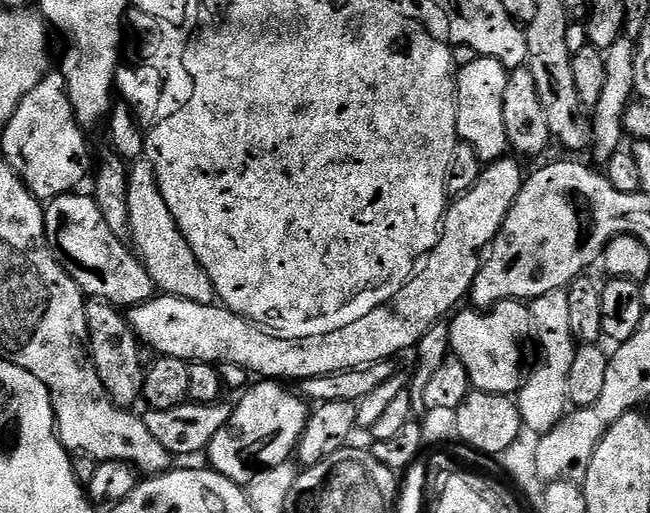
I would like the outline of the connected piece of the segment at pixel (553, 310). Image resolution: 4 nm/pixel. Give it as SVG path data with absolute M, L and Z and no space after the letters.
M560 289L539 296L529 303L532 332L538 340L542 358L538 366L523 381L516 401L524 425L540 435L557 426L566 414L570 367L576 349L576 341L570 330L570 306L567 291Z

